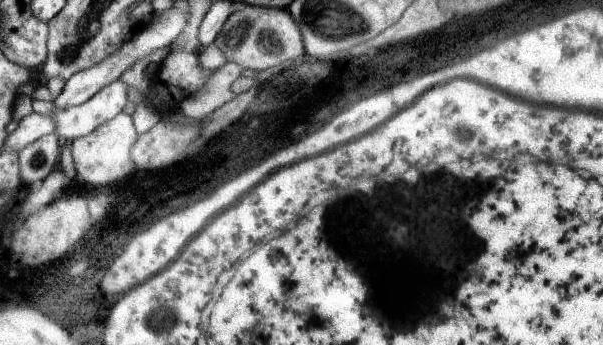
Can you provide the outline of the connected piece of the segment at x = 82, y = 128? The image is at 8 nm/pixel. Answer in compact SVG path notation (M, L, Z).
M118 78L84 103L60 111L54 111L52 101L32 100L32 112L48 115L56 125L57 137L74 140L87 135L120 112L126 103L126 86L128 85Z

